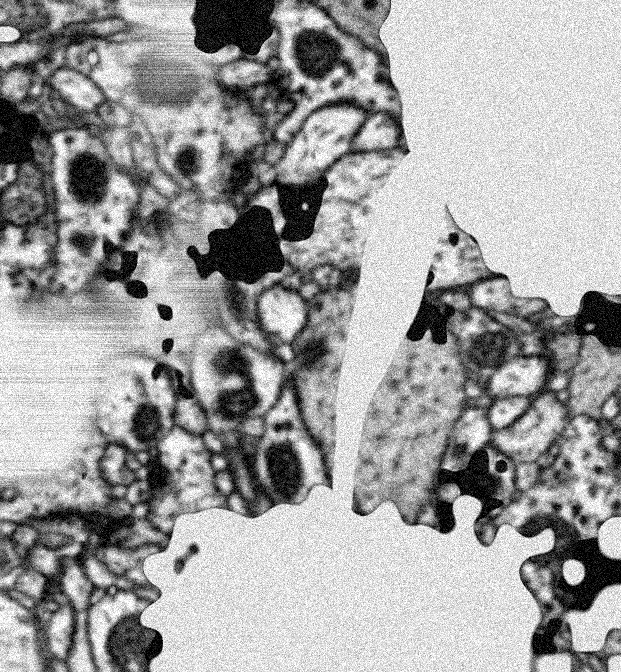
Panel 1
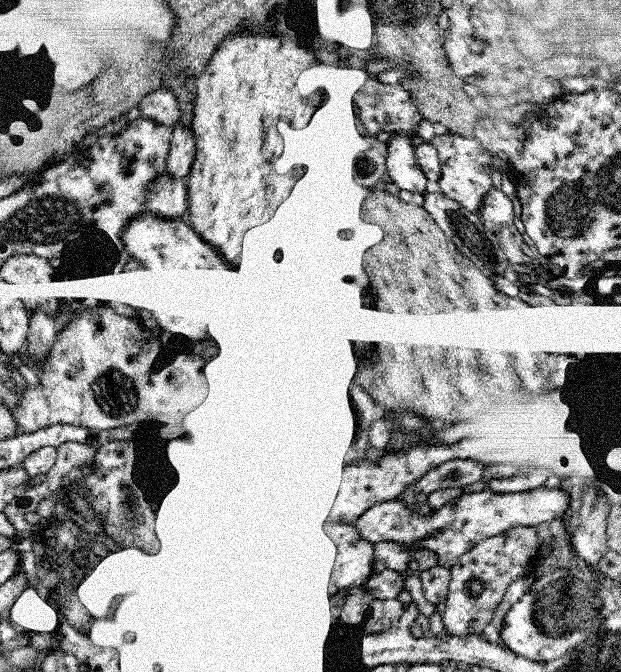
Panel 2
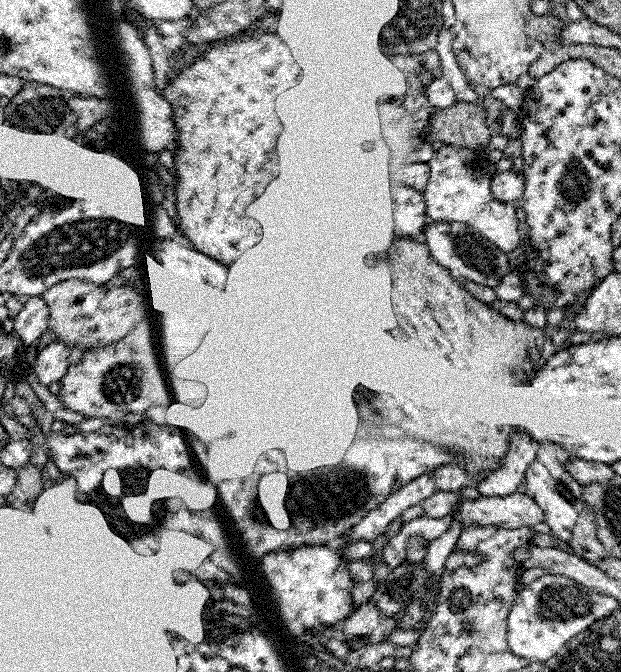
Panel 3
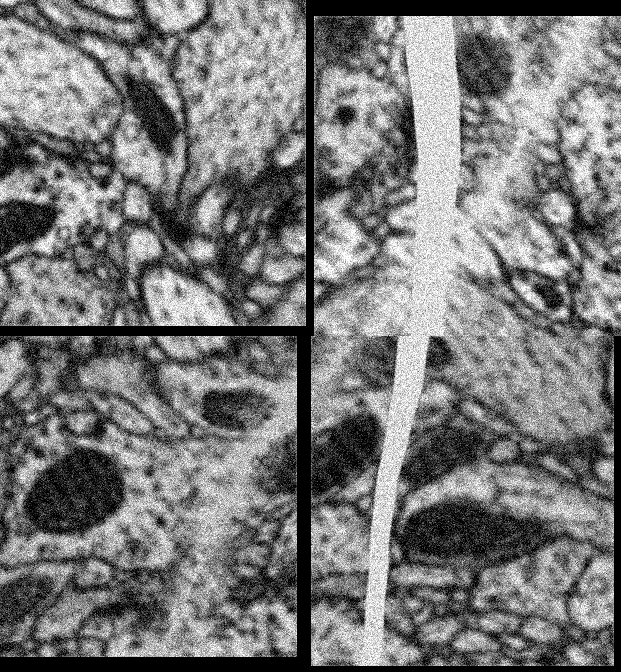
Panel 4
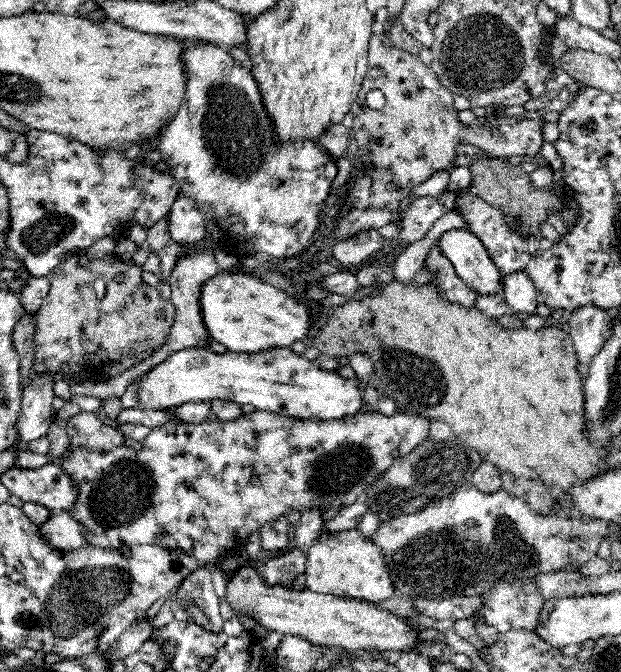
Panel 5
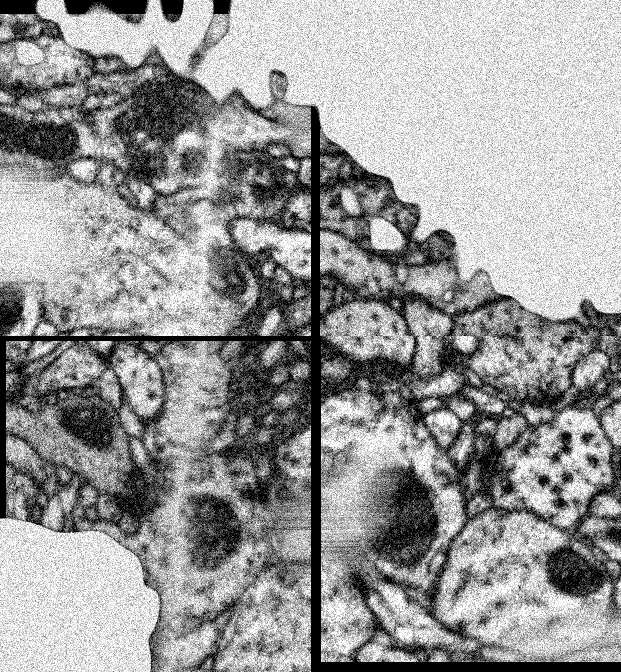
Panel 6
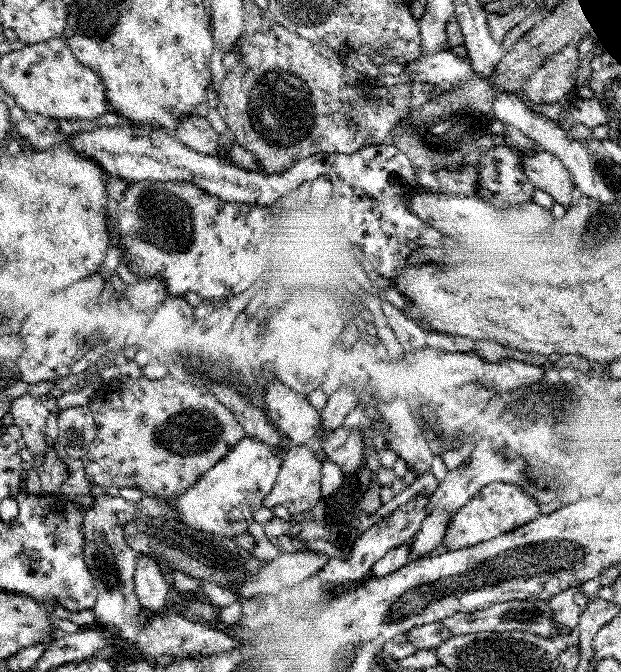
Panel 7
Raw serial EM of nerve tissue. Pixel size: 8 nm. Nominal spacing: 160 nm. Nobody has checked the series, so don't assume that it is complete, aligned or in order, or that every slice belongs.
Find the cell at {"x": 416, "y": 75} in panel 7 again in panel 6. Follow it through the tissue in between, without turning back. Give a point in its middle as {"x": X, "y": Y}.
{"x": 18, "y": 453}

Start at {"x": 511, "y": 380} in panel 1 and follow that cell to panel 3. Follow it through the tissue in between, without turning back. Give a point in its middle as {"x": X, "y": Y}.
{"x": 399, "y": 207}

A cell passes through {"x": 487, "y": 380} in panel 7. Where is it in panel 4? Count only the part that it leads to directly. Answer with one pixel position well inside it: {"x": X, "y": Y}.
{"x": 229, "y": 402}

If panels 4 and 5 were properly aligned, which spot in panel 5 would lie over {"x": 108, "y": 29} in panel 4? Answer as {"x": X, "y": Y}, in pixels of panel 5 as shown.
{"x": 162, "y": 13}

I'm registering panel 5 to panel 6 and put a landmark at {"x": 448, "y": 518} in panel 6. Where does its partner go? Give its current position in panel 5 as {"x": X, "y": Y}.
{"x": 193, "y": 142}

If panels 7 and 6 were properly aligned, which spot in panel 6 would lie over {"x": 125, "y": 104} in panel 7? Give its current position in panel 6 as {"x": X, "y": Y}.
{"x": 344, "y": 620}

